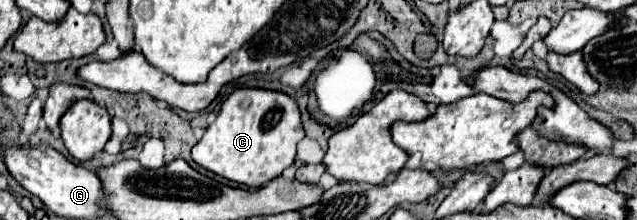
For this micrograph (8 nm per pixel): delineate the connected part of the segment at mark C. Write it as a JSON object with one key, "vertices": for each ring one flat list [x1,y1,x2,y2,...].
{"vertices":[[237,89,225,99,215,123,207,127,191,157,201,167,229,181,263,187,293,165,297,143,303,137,301,111,291,95,271,89]]}

